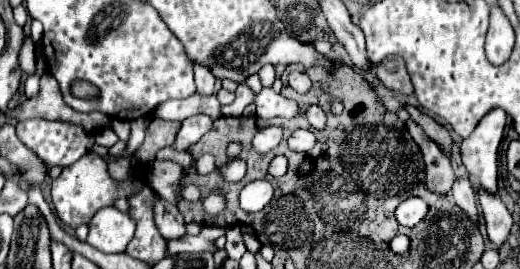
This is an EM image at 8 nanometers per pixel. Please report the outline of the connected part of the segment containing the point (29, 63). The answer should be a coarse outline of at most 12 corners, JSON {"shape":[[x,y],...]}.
{"shape":[[24,38],[18,64],[26,74],[36,74],[34,42]]}

